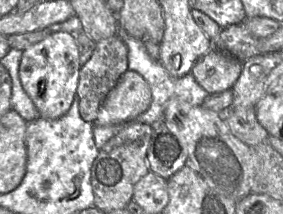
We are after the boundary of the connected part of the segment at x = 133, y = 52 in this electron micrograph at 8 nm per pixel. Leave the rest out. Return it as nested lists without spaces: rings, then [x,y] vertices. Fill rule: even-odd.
[[[119,23],[118,27],[118,36],[127,46],[128,69],[139,73],[146,80],[152,94],[152,100],[147,110],[132,119],[132,122],[139,122],[151,126],[163,120],[165,108],[172,97],[178,97],[191,105],[202,105],[209,93],[198,84],[191,72],[183,77],[171,75],[159,61],[153,60],[150,57],[143,41],[128,35],[128,33],[120,27]]]

